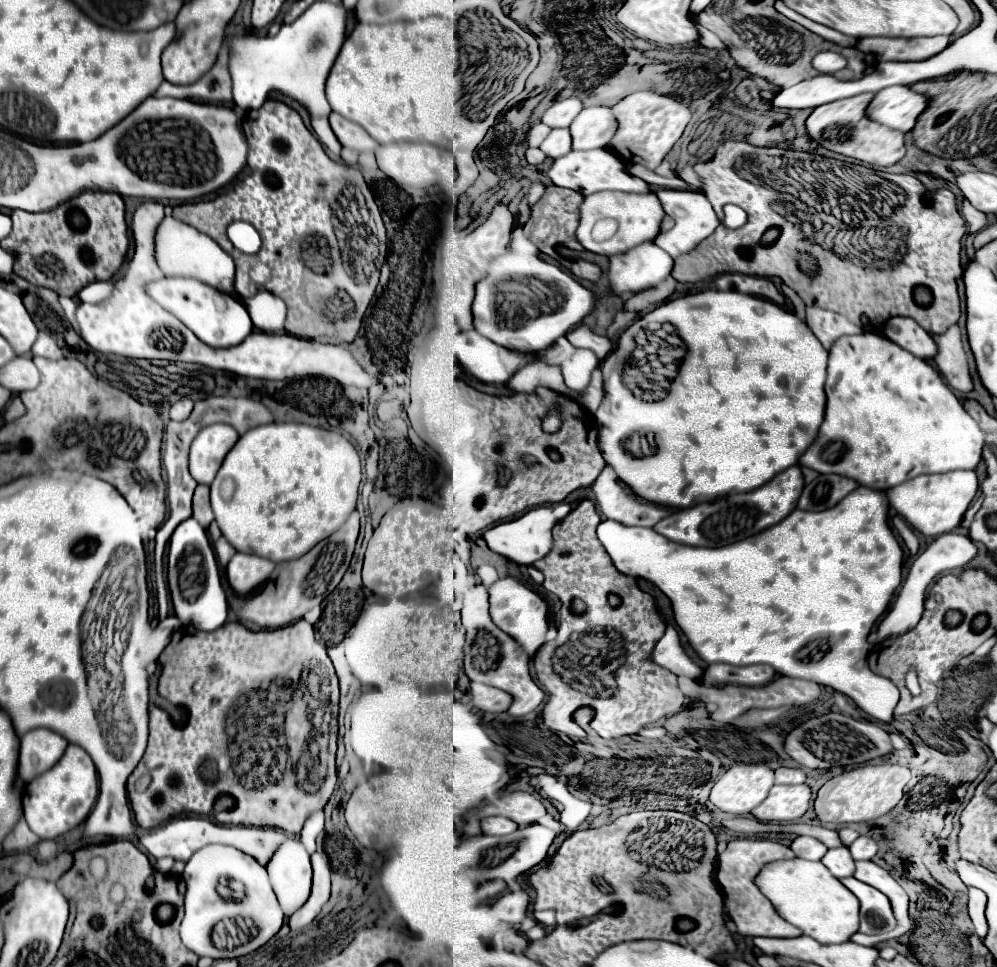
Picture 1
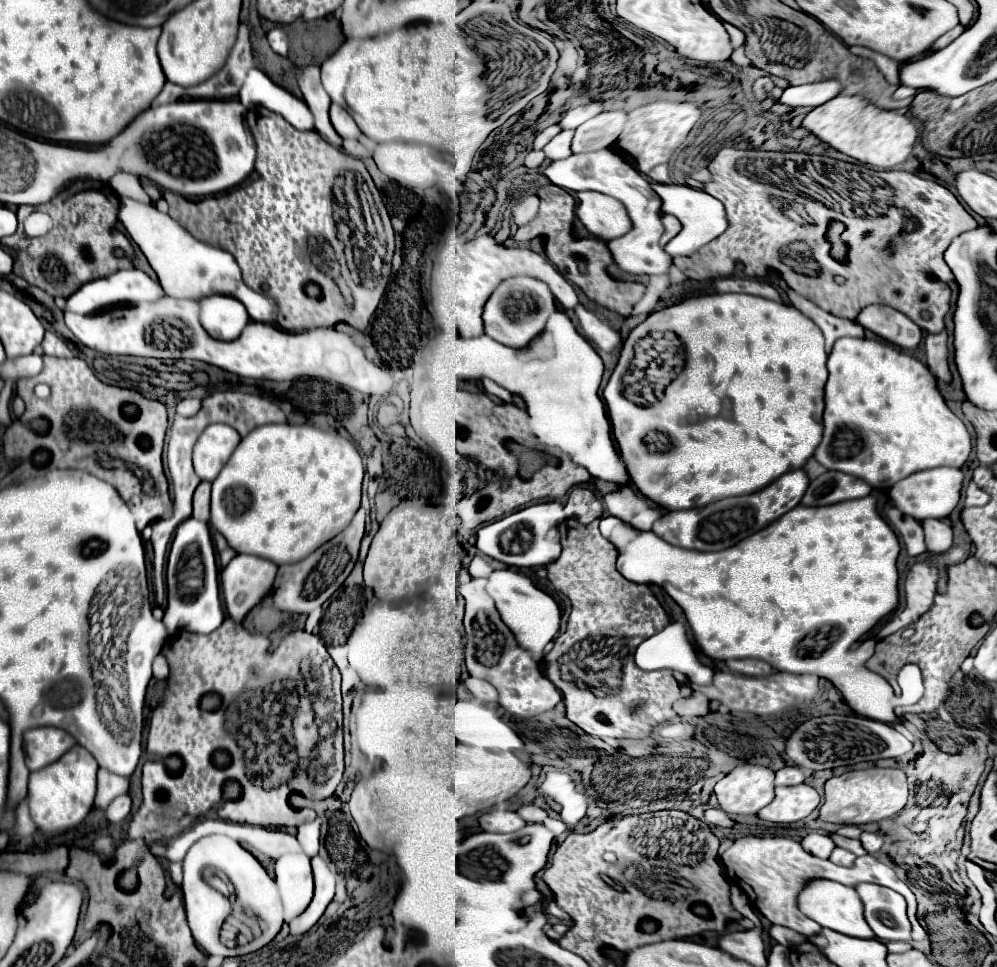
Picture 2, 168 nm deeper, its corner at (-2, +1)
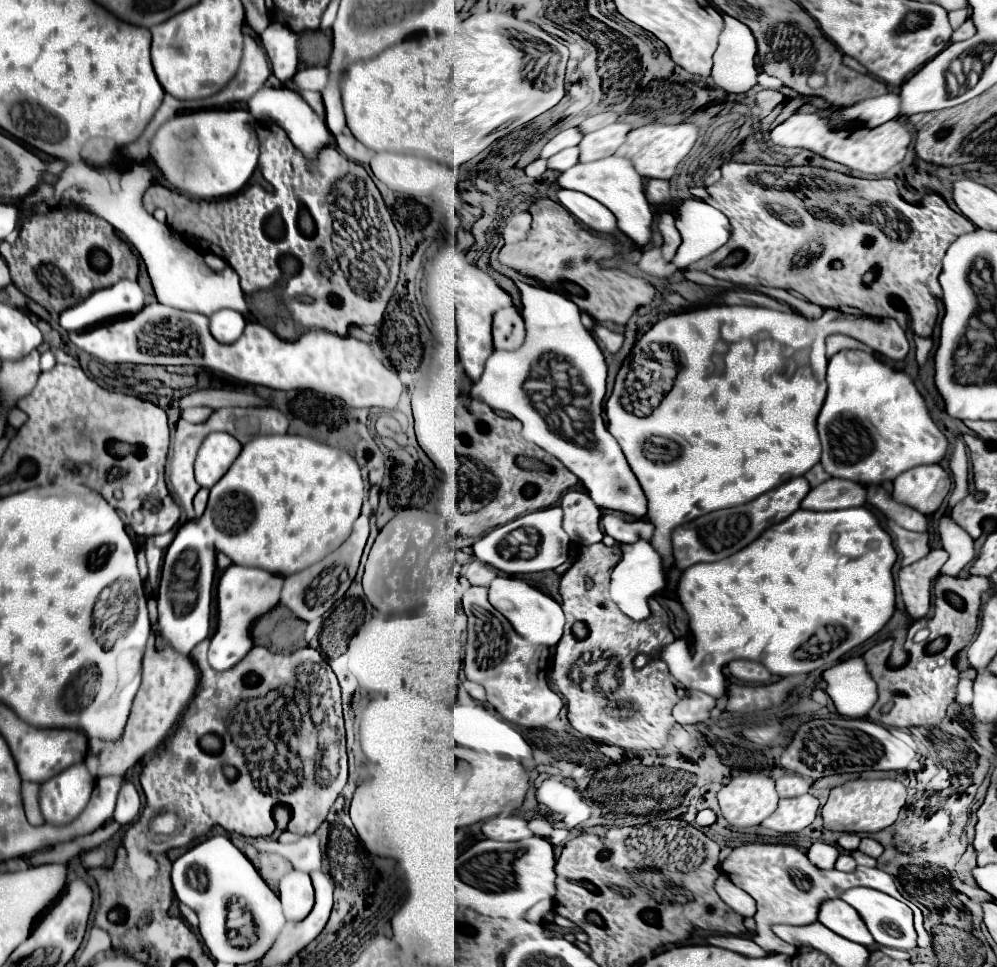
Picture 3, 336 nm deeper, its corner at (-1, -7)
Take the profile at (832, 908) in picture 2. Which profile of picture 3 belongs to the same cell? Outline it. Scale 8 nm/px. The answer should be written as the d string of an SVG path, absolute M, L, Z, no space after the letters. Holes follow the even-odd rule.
M842 899L824 901L818 911L818 921L844 939L850 939L864 947L874 945L874 939L866 929L866 925L862 923L862 917L858 915L858 911L848 907L846 901Z

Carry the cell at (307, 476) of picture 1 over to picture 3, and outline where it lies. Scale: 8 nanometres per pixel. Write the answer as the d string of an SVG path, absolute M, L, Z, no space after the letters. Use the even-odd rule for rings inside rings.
M258 435L252 441L248 441L242 447L242 453L238 455L238 459L232 463L232 467L228 469L228 473L210 489L210 499L208 499L208 507L204 511L204 515L198 519L198 525L214 539L214 545L218 551L222 551L224 555L228 555L232 559L232 563L236 565L246 565L246 567L260 567L266 569L274 575L282 575L288 577L292 573L298 573L318 561L322 561L322 557L326 557L330 551L338 549L350 535L354 521L360 515L360 507L362 507L362 495L364 495L364 483L362 483L362 475L360 475L360 467L354 461L354 457L338 447L330 447L322 441L314 441L310 437L302 437L302 435Z

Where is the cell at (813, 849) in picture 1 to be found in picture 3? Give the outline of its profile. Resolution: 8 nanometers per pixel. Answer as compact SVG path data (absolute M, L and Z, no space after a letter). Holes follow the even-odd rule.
M822 841L812 843L812 847L808 849L808 859L820 869L832 869L836 859L838 859L838 855L840 855L838 847L822 843Z

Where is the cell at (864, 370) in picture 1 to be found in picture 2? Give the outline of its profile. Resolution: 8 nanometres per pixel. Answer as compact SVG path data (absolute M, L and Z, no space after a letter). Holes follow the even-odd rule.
M843 337L833 345L827 359L828 380L825 385L825 433L815 451L815 459L831 471L843 471L865 479L871 487L887 489L899 479L933 467L961 467L971 453L971 435L965 425L947 409L935 377L915 357L897 347L875 339Z

